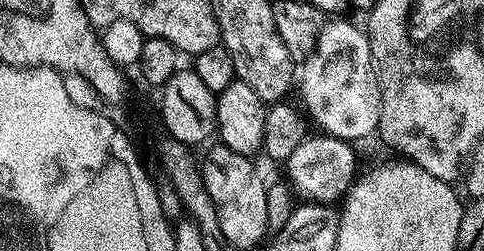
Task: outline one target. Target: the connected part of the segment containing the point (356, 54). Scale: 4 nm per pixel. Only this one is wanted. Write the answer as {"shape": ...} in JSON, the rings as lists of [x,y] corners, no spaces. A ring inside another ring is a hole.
{"shape":[[[346,18],[331,19],[323,26],[314,53],[301,65],[302,100],[309,119],[315,120],[325,135],[359,142],[377,133],[382,99],[369,36],[359,25],[342,19]]]}

